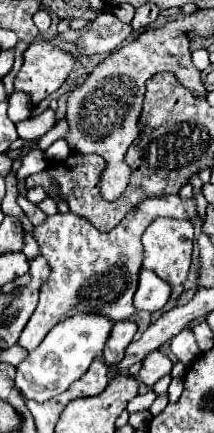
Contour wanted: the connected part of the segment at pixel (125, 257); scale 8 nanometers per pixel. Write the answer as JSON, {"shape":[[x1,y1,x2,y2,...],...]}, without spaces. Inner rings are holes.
{"shape":[[178,194,148,198,140,202,116,228,110,232,98,232,86,218,68,214,54,214,34,230,34,238,40,244,40,254,50,264,50,278,40,288,40,302,26,324,18,344,28,352,34,350,42,338,58,324,62,318,74,316,78,312,98,312,112,320,128,320,136,314,132,296,136,286,128,286,128,272,140,272,142,268,142,244,140,238,148,224,158,216,166,218,186,218,196,216,196,202,192,198,184,200]]}

